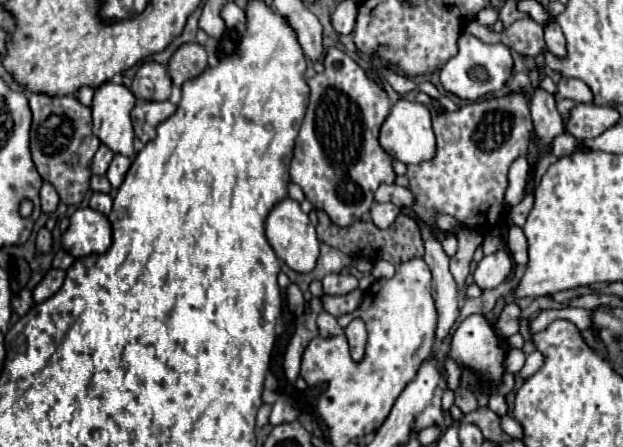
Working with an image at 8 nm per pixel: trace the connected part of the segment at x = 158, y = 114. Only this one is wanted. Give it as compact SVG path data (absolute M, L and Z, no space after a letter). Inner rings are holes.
M138 100L132 110L132 126L136 138L140 138L144 144L154 140L154 130L158 128L158 122L164 122L170 114L174 114L174 104L170 100L164 102Z

